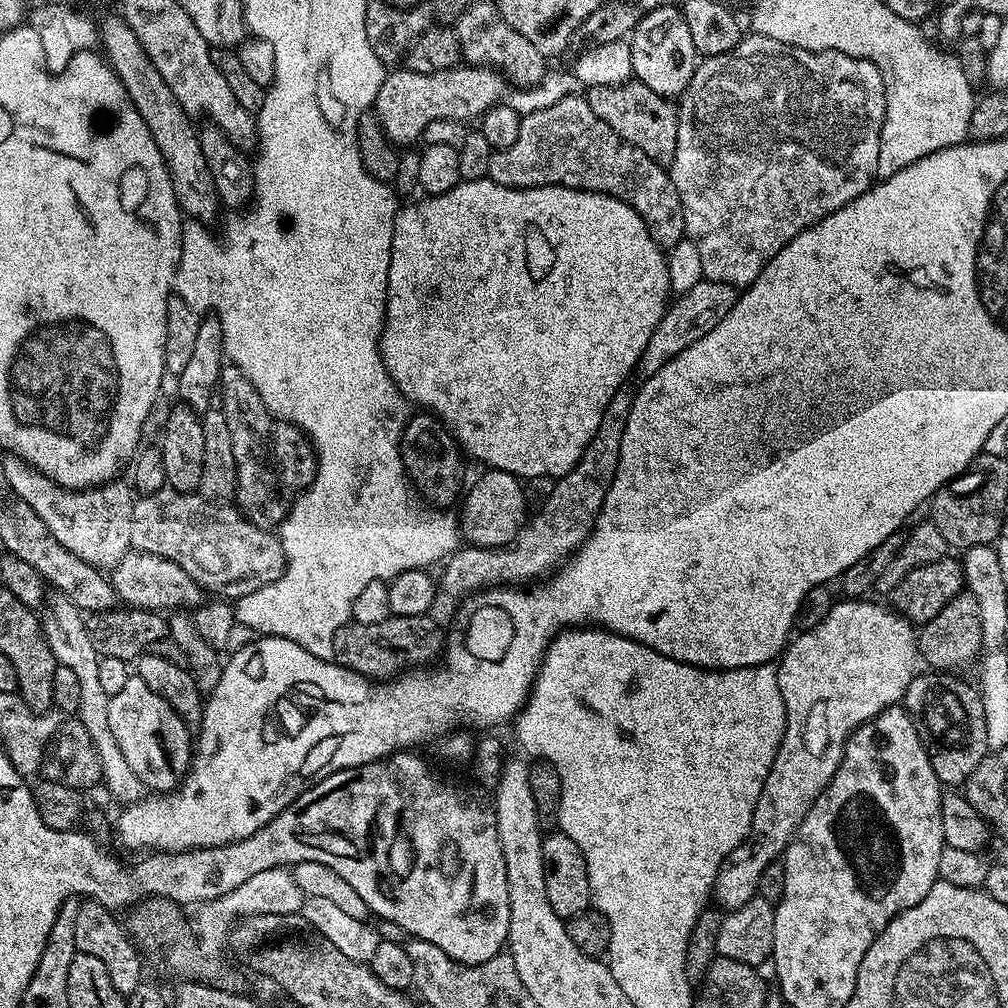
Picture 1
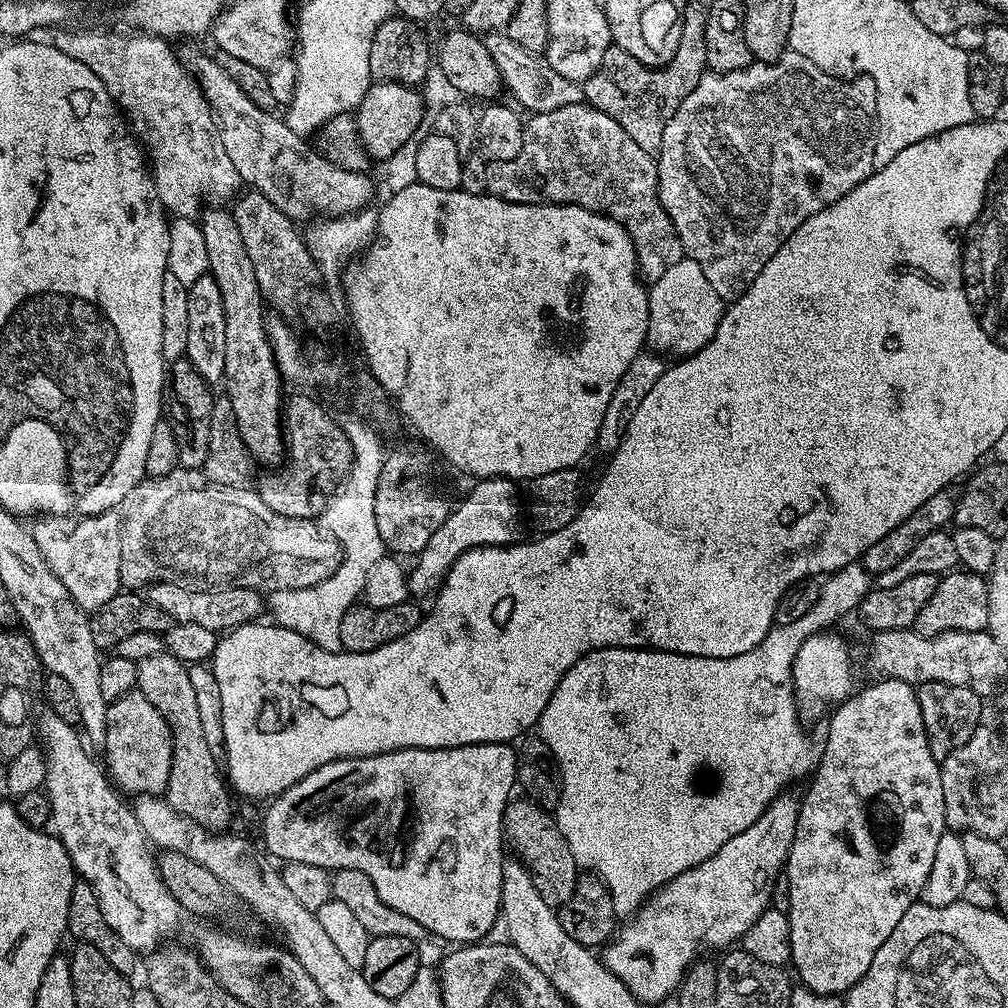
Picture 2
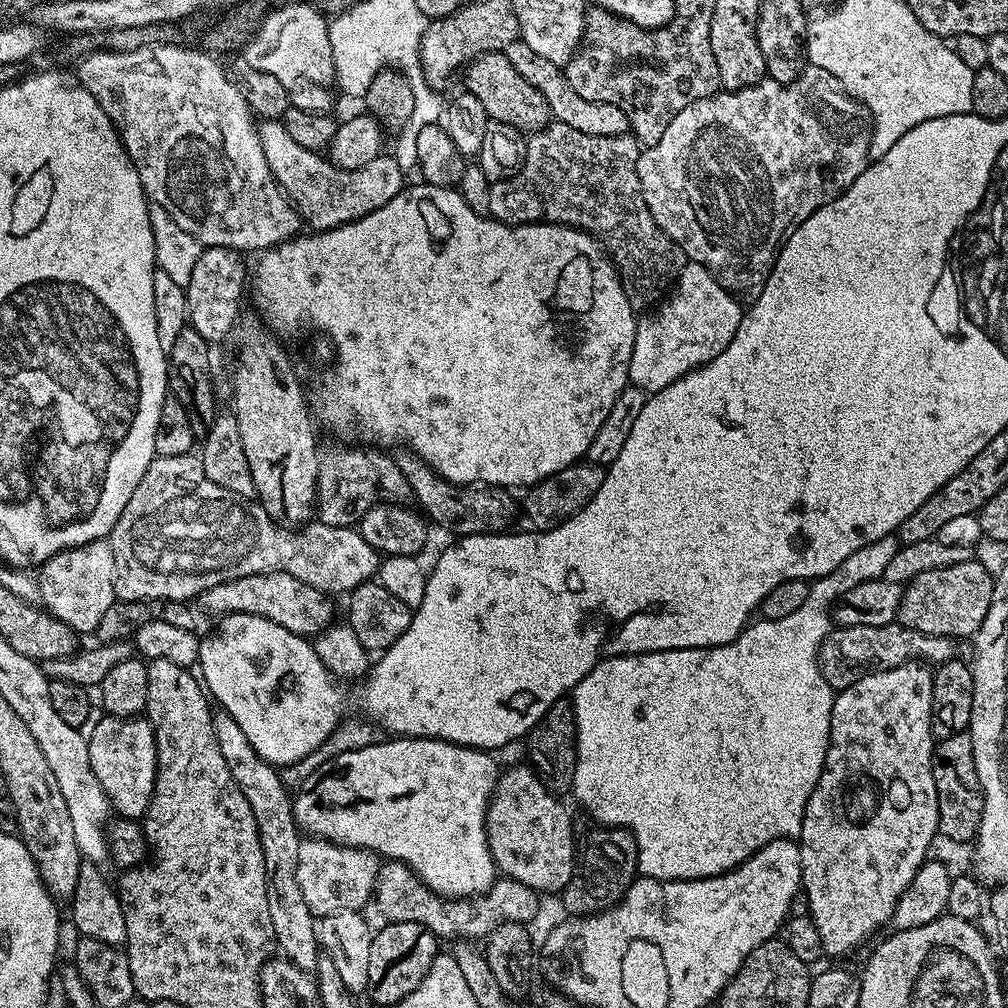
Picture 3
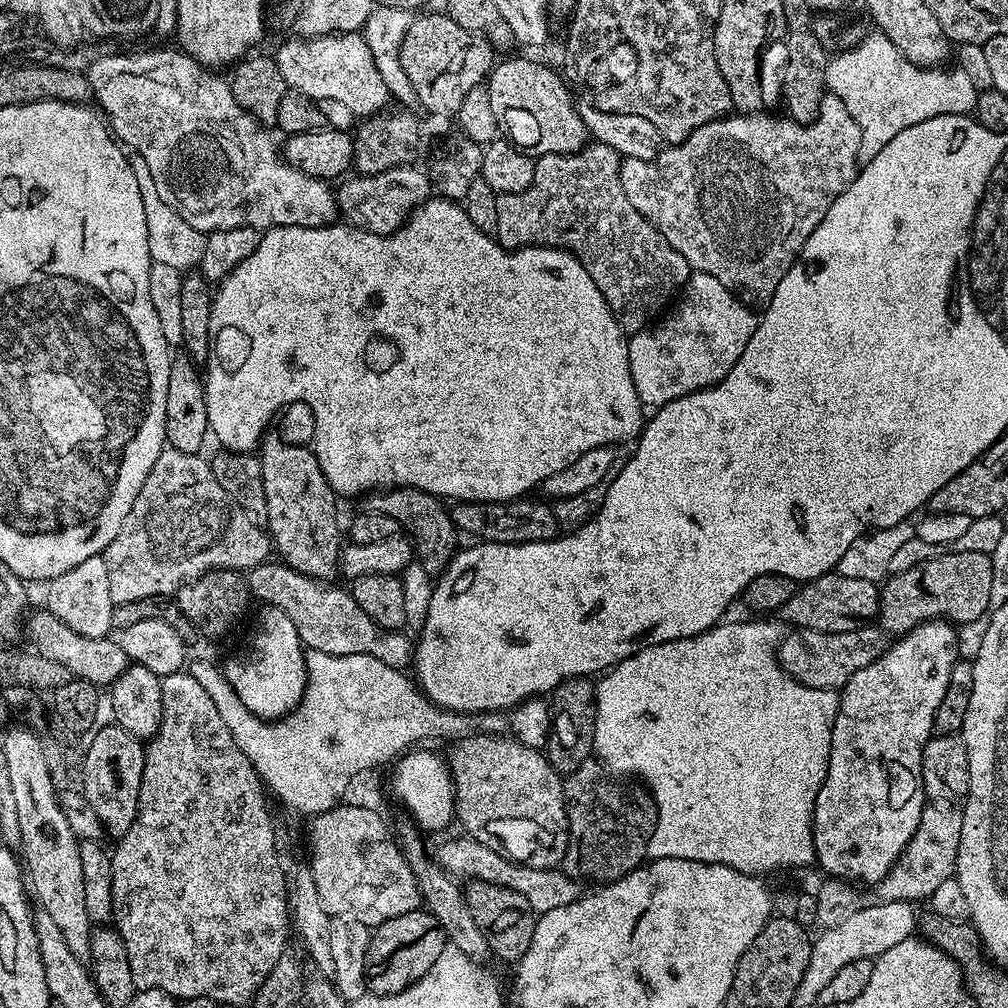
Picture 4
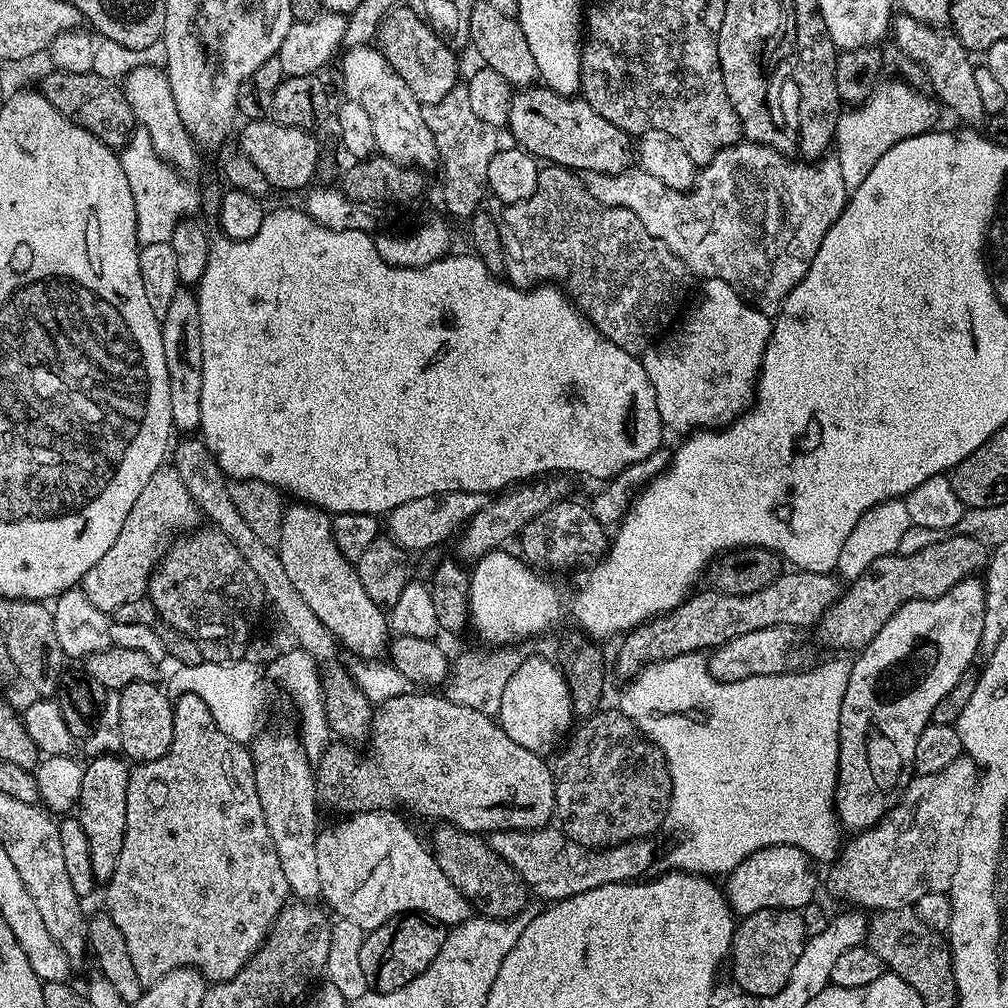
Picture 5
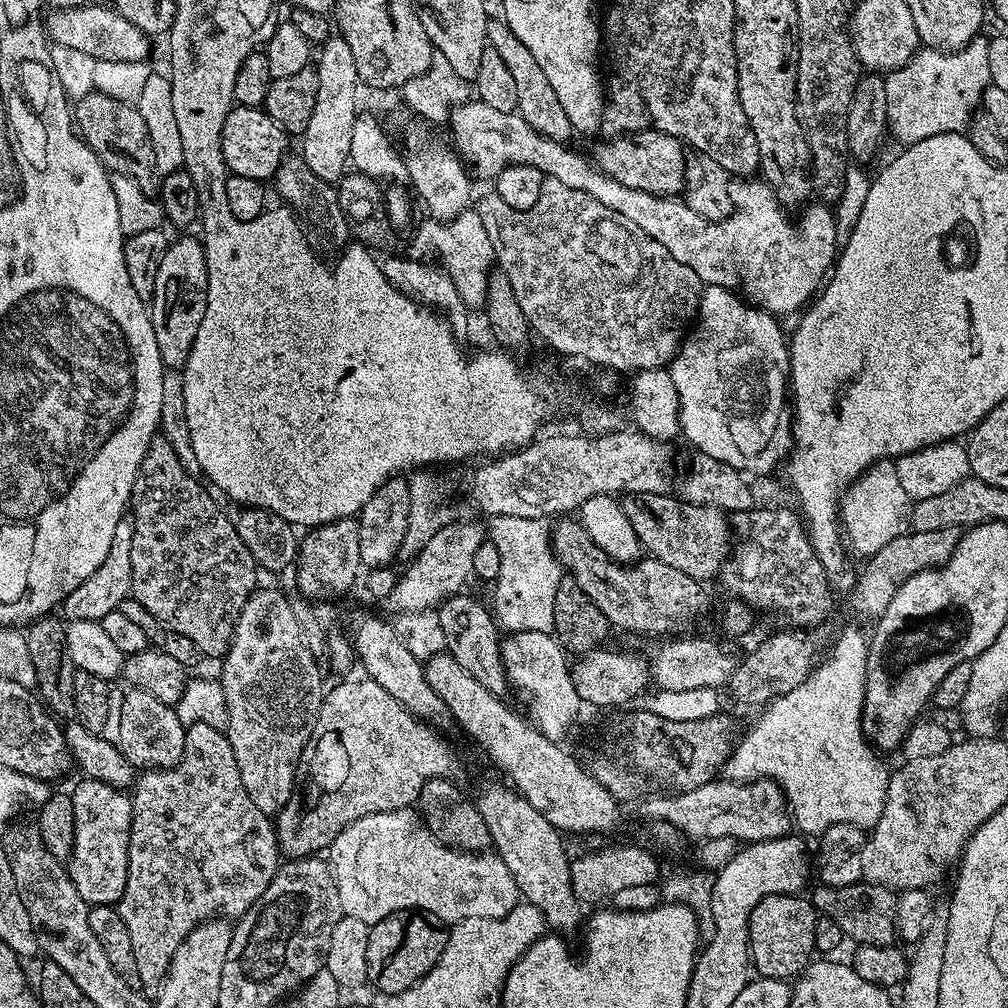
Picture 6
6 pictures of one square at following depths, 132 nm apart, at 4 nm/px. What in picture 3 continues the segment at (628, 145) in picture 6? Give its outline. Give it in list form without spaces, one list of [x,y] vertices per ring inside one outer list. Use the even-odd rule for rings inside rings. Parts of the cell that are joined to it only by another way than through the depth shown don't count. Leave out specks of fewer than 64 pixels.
[[[483,52],[478,59],[467,65],[463,76],[463,87],[470,94],[474,94],[474,98],[478,98],[478,102],[482,102],[482,106],[486,106],[489,121],[508,123],[523,134],[539,132],[550,123],[548,103],[542,98],[542,94],[538,94],[538,90],[534,90],[534,86],[530,86],[530,82],[526,82],[526,78],[522,78],[522,74],[518,74],[518,70],[514,70],[514,66],[510,66],[510,58],[506,58],[503,52]]]

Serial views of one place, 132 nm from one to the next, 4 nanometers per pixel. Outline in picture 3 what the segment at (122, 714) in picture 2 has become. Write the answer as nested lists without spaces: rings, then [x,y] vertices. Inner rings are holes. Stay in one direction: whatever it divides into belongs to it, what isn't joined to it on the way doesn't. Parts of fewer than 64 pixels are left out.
[[[105,715],[87,739],[90,770],[102,786],[111,811],[126,820],[140,820],[148,813],[156,781],[156,732],[146,718]]]

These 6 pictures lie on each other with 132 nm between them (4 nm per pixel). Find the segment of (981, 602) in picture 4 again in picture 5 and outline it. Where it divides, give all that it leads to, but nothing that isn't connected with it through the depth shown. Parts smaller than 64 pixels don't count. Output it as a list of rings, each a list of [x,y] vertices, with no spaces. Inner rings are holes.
[[[959,534],[945,535],[938,542],[918,550],[918,554],[893,554],[878,558],[866,574],[855,577],[820,620],[820,640],[832,648],[862,650],[890,622],[890,618],[906,602],[933,600],[946,594],[967,576],[976,576],[987,565],[990,549],[982,542]]]

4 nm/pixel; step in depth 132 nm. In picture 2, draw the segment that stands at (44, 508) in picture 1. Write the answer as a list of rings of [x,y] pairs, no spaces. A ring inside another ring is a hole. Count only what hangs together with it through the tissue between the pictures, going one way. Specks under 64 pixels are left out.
[[[116,510],[79,518],[44,514],[30,528],[34,542],[38,542],[38,550],[42,550],[42,558],[46,558],[46,566],[50,566],[58,582],[62,582],[62,586],[70,590],[70,598],[75,604],[89,614],[106,606],[106,602],[110,602],[110,598],[114,598],[122,588],[120,517],[121,513]]]

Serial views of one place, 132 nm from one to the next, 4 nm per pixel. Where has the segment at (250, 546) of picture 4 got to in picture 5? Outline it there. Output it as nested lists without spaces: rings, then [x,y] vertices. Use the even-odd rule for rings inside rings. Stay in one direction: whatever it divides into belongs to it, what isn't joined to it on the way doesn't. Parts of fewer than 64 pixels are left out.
[[[171,466],[158,469],[154,478],[150,478],[150,482],[146,482],[142,494],[138,494],[138,502],[134,502],[130,514],[126,514],[126,522],[122,522],[122,530],[119,532],[114,546],[110,546],[110,550],[106,550],[106,554],[102,554],[102,558],[98,558],[98,562],[94,562],[94,566],[90,566],[90,570],[86,570],[82,581],[82,590],[86,594],[86,598],[90,598],[90,602],[94,602],[94,606],[98,606],[98,610],[109,614],[115,614],[118,606],[122,606],[126,602],[141,599],[147,593],[152,573],[155,572],[156,565],[160,563],[164,553],[167,552],[169,544],[174,539],[174,534],[195,529],[201,523],[199,520],[202,520],[201,510],[194,502],[194,498],[190,496],[190,490],[186,490],[186,486],[182,486],[182,478],[178,478],[176,469]]]

